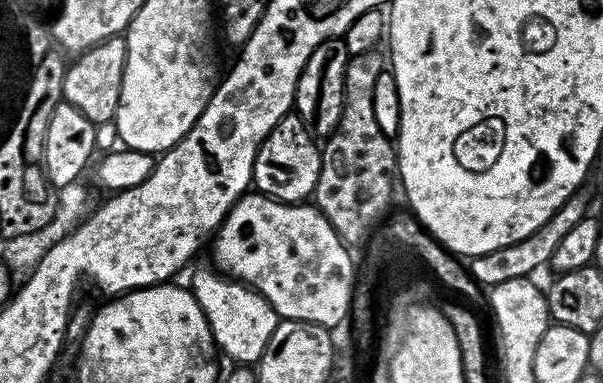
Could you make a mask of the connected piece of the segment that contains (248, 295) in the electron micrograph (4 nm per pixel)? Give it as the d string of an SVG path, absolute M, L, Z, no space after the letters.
M202 267L195 271L190 289L213 330L215 344L221 350L223 348L237 364L252 365L259 362L272 333L278 328L280 317L274 307L253 288L208 269Z

